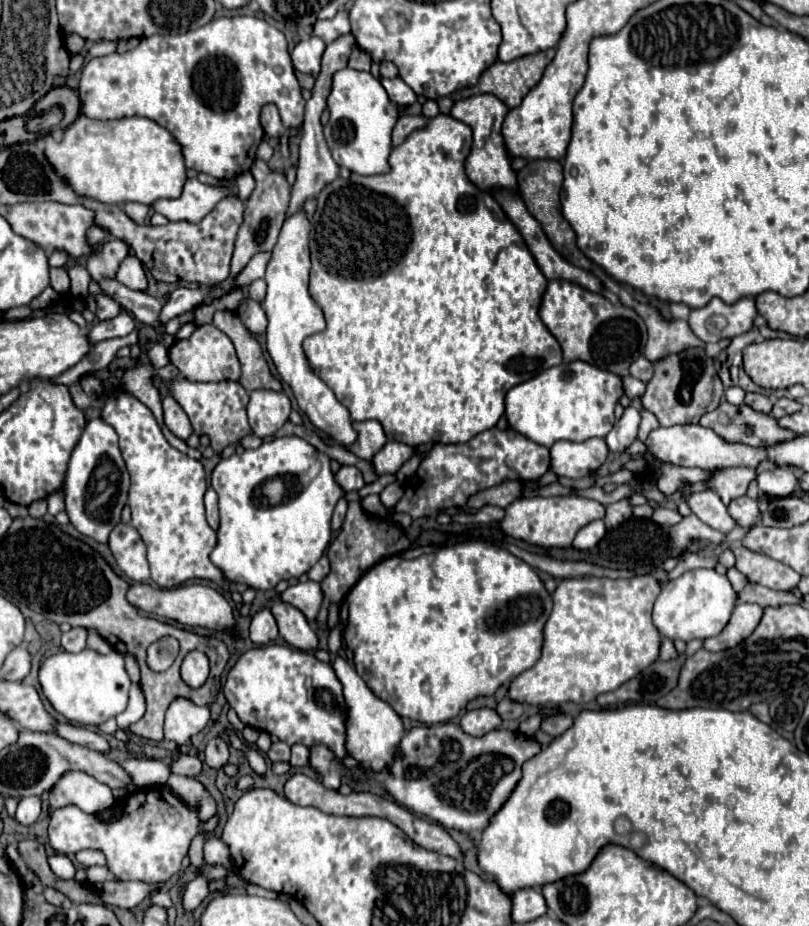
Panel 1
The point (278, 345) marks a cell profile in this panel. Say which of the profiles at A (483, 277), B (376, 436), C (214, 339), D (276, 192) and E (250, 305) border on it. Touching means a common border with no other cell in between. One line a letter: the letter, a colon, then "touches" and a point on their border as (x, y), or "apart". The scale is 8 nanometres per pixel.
A: touches (319, 331)
B: touches (356, 433)
C: apart
D: touches (278, 234)
E: touches (266, 317)

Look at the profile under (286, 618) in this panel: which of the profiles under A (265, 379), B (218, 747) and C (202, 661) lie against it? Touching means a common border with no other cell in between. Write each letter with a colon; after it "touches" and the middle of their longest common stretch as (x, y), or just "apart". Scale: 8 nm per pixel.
A: apart
B: apart
C: apart

